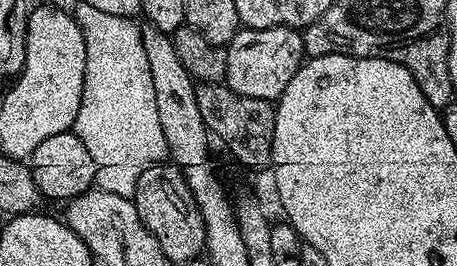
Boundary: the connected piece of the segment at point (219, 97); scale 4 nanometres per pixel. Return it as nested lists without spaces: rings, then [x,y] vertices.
[[[201,83],[196,88],[198,97],[198,113],[202,113],[202,121],[208,126],[209,132],[224,142],[224,147],[244,167],[252,171],[271,168],[274,153],[274,125],[276,124],[276,109],[269,100],[258,97],[242,97],[234,93],[224,83]]]

